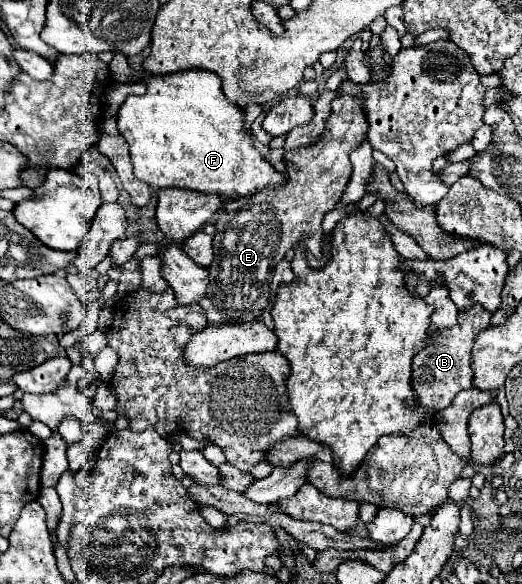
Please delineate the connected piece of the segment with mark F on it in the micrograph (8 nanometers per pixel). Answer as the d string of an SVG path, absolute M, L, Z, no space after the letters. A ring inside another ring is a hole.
M187 70L187 72L177 72L177 74L165 74L165 76L151 76L141 72L141 80L147 84L147 92L143 96L129 96L123 106L119 108L117 114L117 126L119 132L125 136L125 140L131 146L131 162L133 162L133 174L135 178L143 180L145 184L149 184L151 188L183 188L183 190L195 190L195 192L203 192L203 194L217 194L223 202L231 202L243 196L249 196L265 186L283 186L285 176L279 174L269 162L265 162L265 156L255 148L253 138L249 138L247 132L243 132L243 116L245 112L233 104L227 102L227 98L221 92L221 78L215 72L207 72L207 70Z

